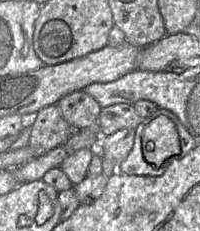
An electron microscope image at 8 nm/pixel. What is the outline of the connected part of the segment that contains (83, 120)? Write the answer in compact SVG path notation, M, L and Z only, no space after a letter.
M84 90L65 95L56 105L64 120L73 130L97 126L101 106Z

